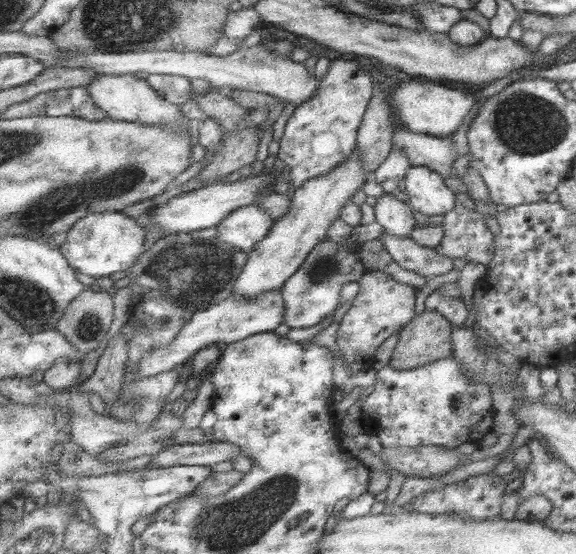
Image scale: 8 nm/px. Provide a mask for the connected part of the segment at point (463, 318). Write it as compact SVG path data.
M448 283L437 289L427 299L427 308L431 311L439 311L445 314L448 320L455 326L464 327L469 320L469 308L465 306L463 300L458 300L458 284Z

